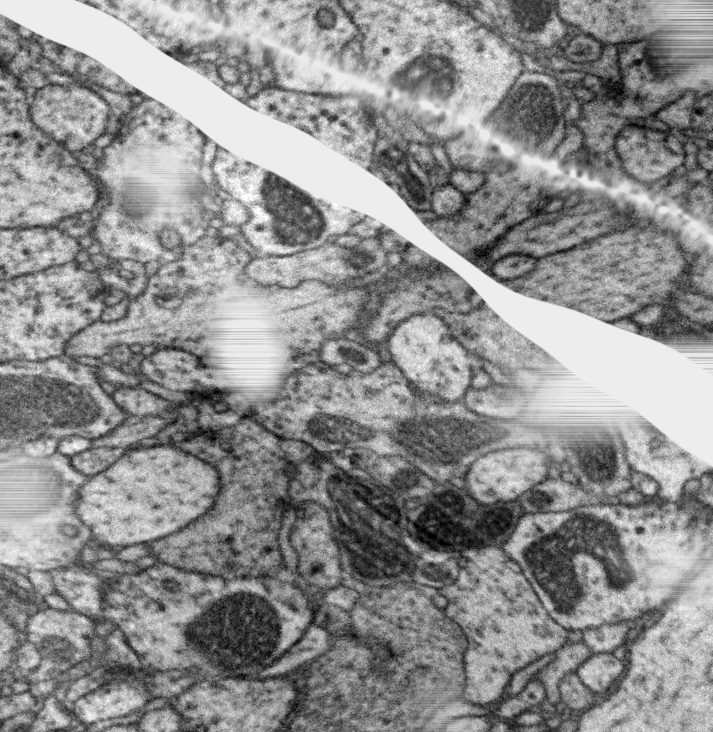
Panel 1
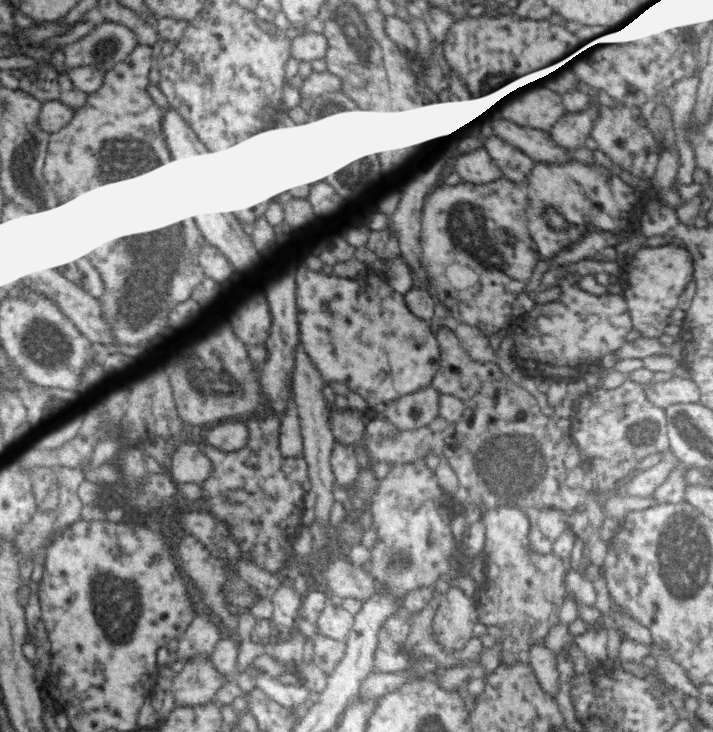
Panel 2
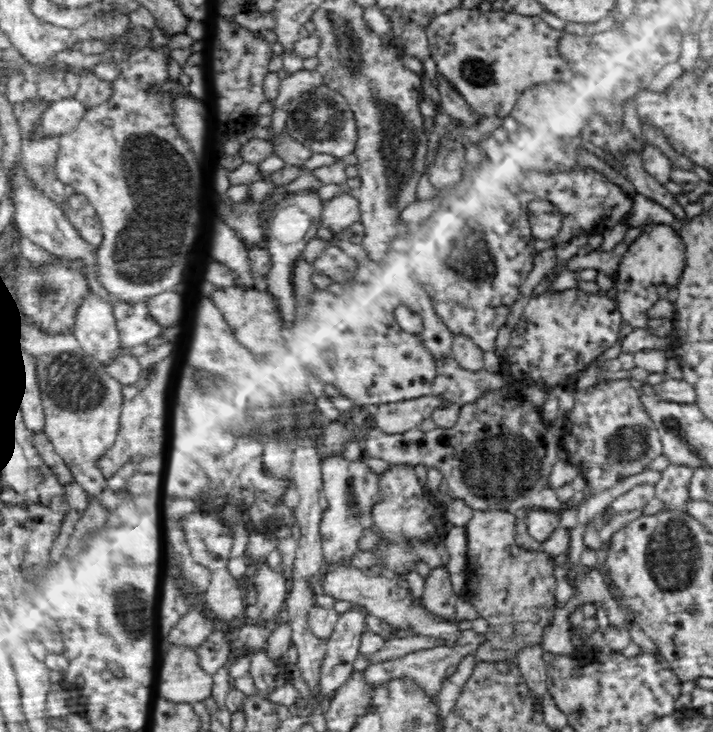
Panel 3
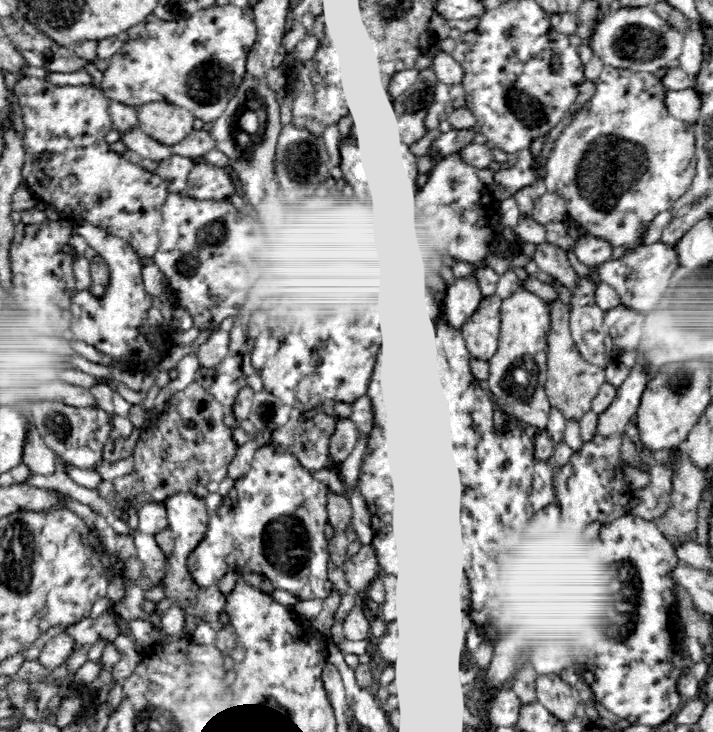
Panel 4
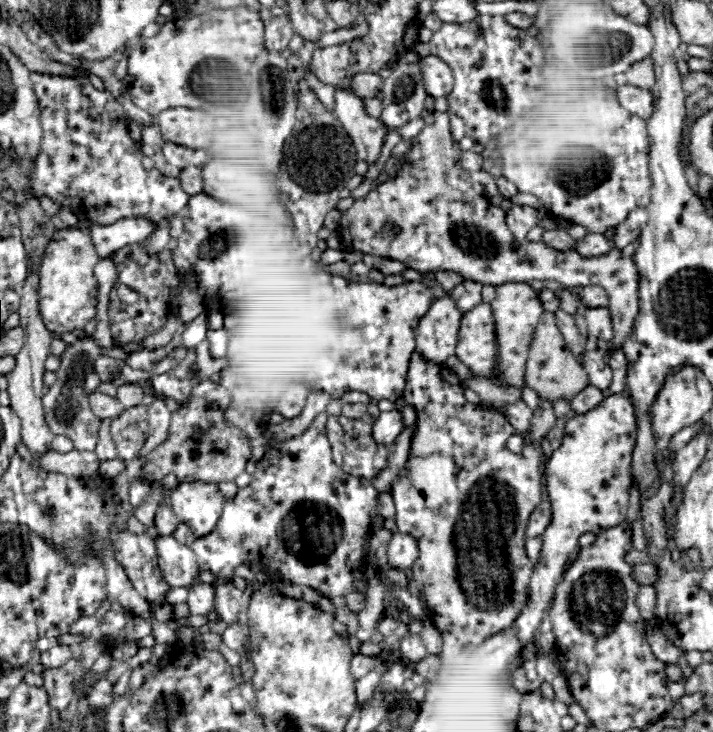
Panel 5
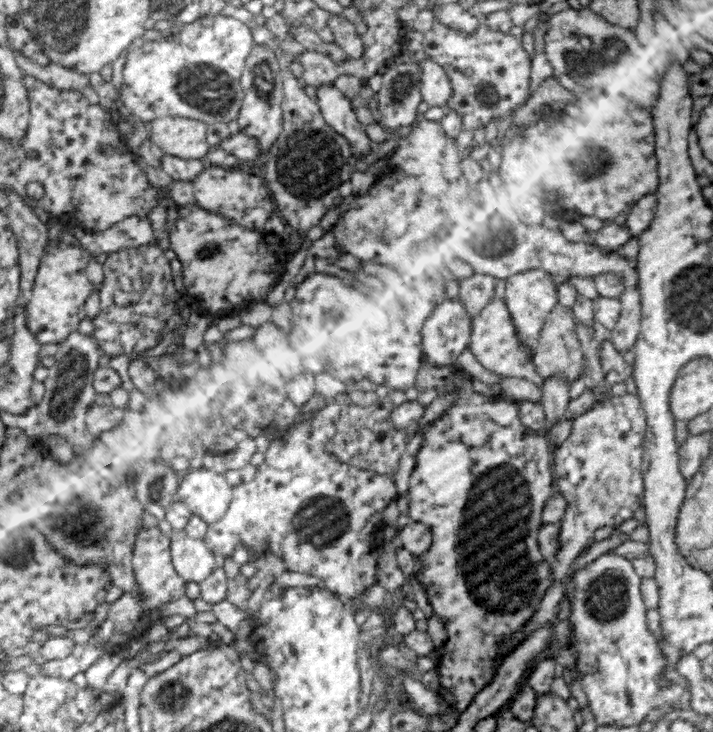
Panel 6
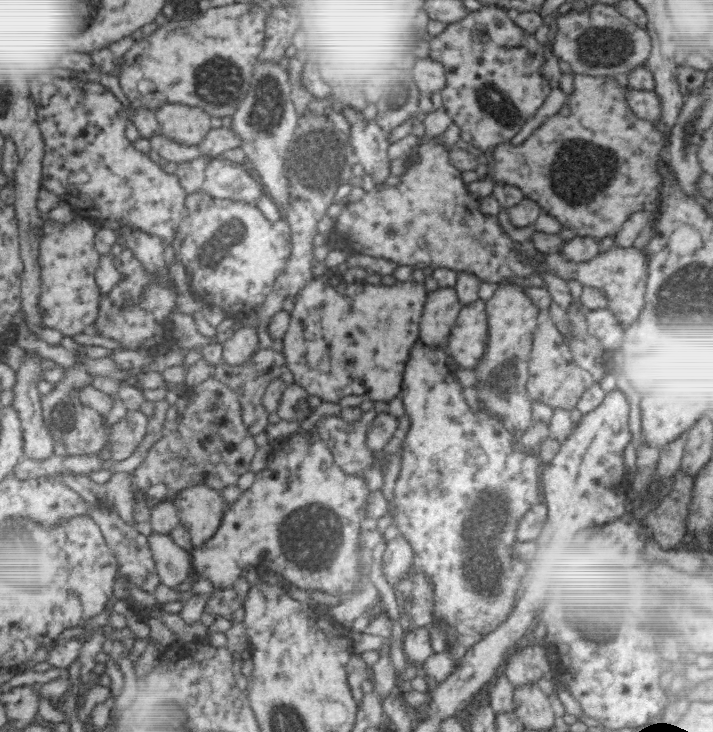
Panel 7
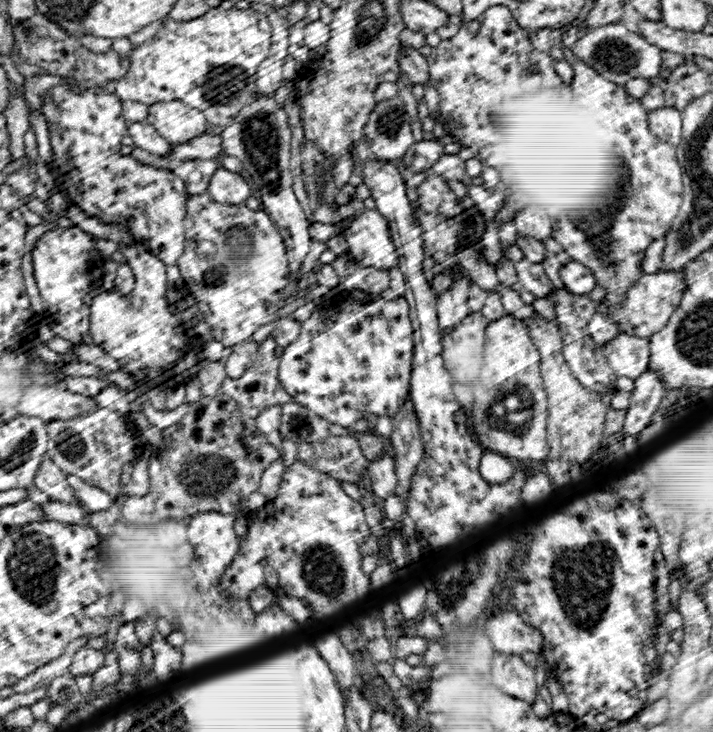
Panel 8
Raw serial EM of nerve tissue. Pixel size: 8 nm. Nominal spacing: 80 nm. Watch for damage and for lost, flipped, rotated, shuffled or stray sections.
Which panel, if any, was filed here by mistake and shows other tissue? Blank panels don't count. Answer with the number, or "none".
1

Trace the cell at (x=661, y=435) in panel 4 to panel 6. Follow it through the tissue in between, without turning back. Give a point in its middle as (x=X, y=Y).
(x=701, y=386)

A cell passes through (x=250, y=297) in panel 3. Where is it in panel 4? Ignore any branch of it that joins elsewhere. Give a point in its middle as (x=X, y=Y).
(x=480, y=333)

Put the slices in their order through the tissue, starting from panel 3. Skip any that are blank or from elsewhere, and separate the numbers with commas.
3, 2, 8, 4, 7, 5, 6

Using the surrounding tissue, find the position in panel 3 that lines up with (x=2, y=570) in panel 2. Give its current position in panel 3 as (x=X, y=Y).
(x=28, y=568)

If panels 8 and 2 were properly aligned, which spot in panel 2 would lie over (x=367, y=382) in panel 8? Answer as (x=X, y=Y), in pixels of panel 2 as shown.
(x=344, y=356)

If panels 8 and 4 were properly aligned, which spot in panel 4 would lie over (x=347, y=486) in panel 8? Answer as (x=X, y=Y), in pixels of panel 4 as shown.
(x=305, y=468)

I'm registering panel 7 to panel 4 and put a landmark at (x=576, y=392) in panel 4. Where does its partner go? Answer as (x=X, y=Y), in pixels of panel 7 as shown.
(x=563, y=394)

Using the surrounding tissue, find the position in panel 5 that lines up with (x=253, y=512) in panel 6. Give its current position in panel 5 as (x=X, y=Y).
(x=244, y=519)

